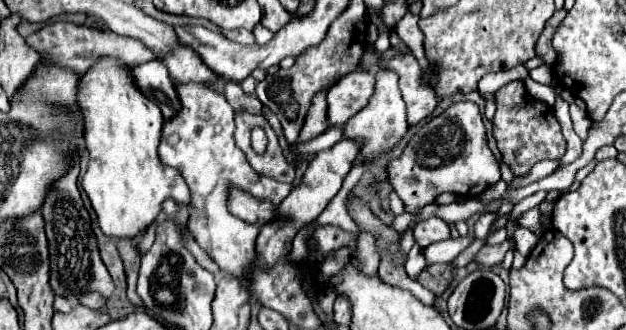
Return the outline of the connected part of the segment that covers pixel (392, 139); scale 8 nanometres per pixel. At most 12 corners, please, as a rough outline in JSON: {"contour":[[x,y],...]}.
{"contour":[[391,69],[375,75],[365,109],[345,123],[363,139],[357,163],[393,149],[407,133],[405,103]]}

